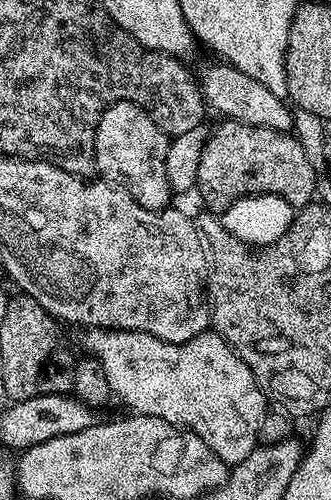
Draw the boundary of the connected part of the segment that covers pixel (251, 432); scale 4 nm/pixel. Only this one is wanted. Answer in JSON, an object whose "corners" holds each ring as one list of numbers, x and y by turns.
{"corners":[[87,328,82,333,83,346,87,349,84,351,97,360,101,360,101,368,105,368,105,377,109,380,109,388,112,395,116,399,120,398,128,406,128,411,144,414,145,416,164,418,169,424,182,426,185,430,191,430,197,436,201,436,201,440,205,440,205,444,209,444,209,448,213,448,213,452,217,452,217,456,221,456,221,460,225,460,228,467,236,466,238,462,245,460,245,456,249,456,249,452,253,452,256,446,260,445,259,429,261,428,261,420,269,409,268,399,265,397,263,391,259,389,257,383,255,383,253,372,247,367,245,360,241,360,239,353,219,334,204,332,188,342,173,344,172,342,163,342,157,336,149,336,140,330,100,330,98,328]]}

